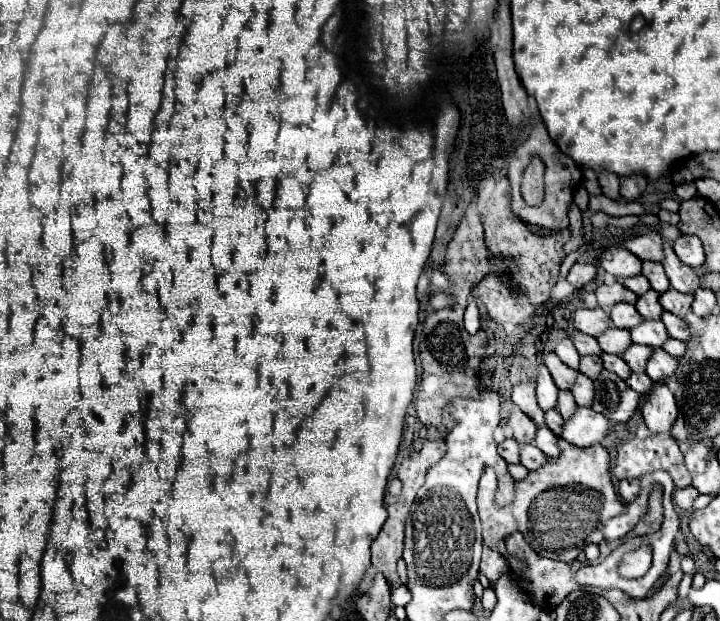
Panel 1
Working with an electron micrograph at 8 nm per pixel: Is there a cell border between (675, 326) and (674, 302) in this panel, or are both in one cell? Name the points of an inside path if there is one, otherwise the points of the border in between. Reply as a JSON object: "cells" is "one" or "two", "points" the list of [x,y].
{"cells":"two","points":[[664,310],[672,312],[673,314],[675,314],[675,316],[678,316],[679,318],[684,318]]}

